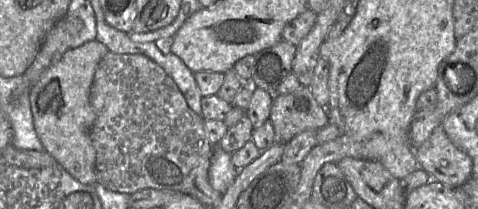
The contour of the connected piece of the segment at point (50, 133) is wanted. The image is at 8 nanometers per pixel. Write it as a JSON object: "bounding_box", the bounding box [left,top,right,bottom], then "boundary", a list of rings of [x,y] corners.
{"bounding_box":[29,40,108,185],"boundary":[[[96,40],[67,50],[49,67],[29,92],[36,134],[43,150],[73,178],[85,185],[95,185],[96,151],[91,142],[90,130],[96,113],[90,103],[90,89],[95,70],[108,48]]]}

